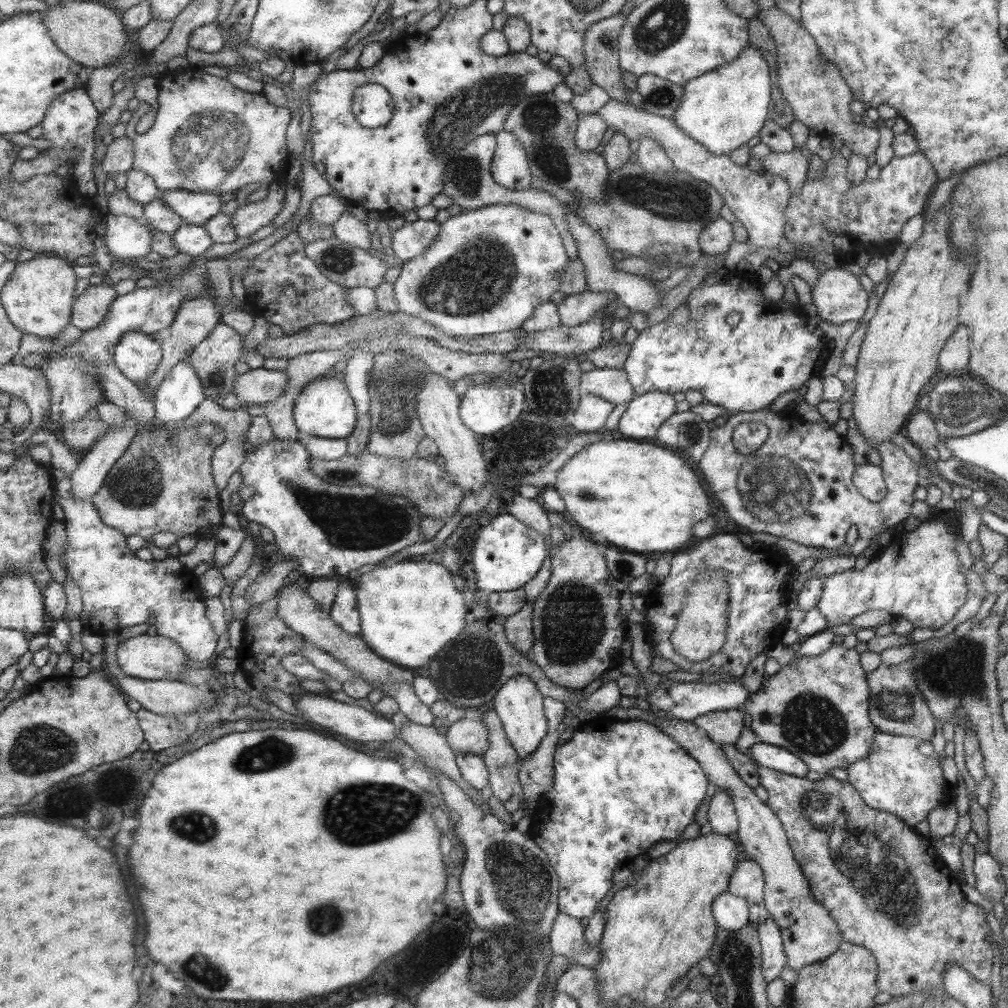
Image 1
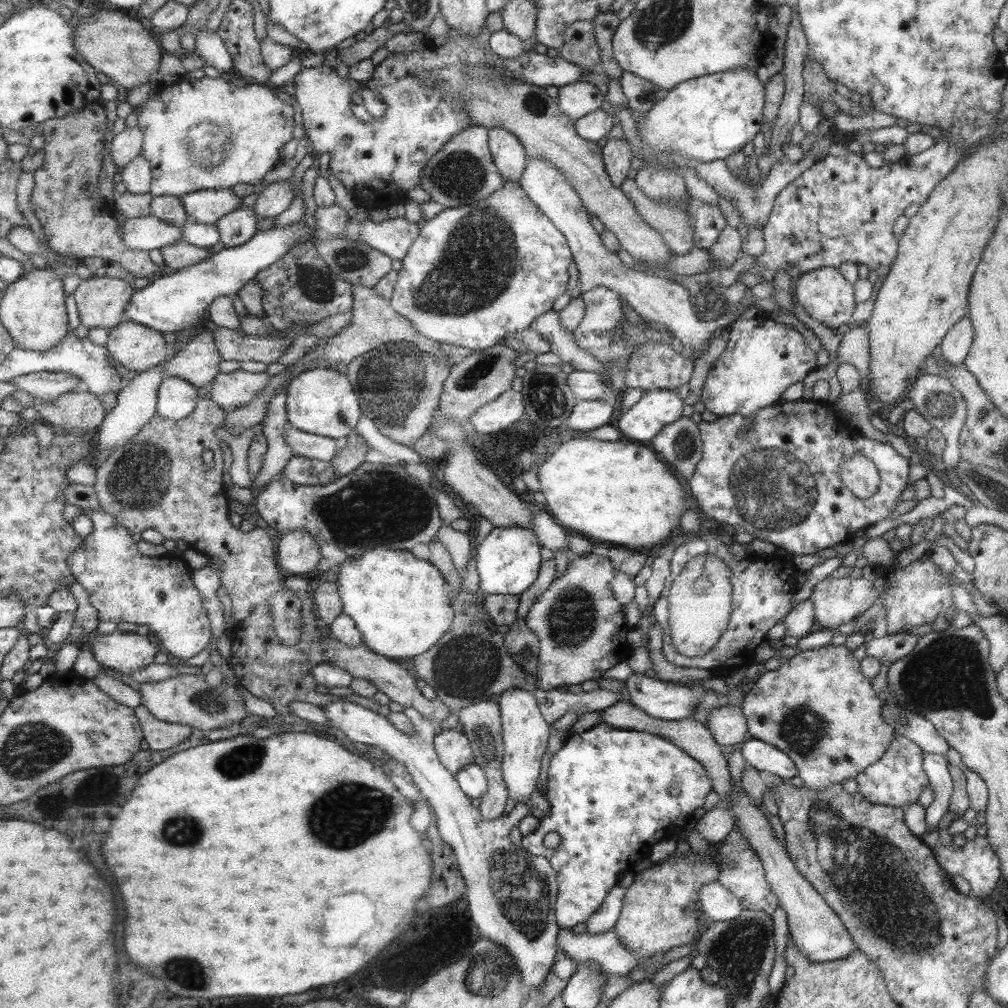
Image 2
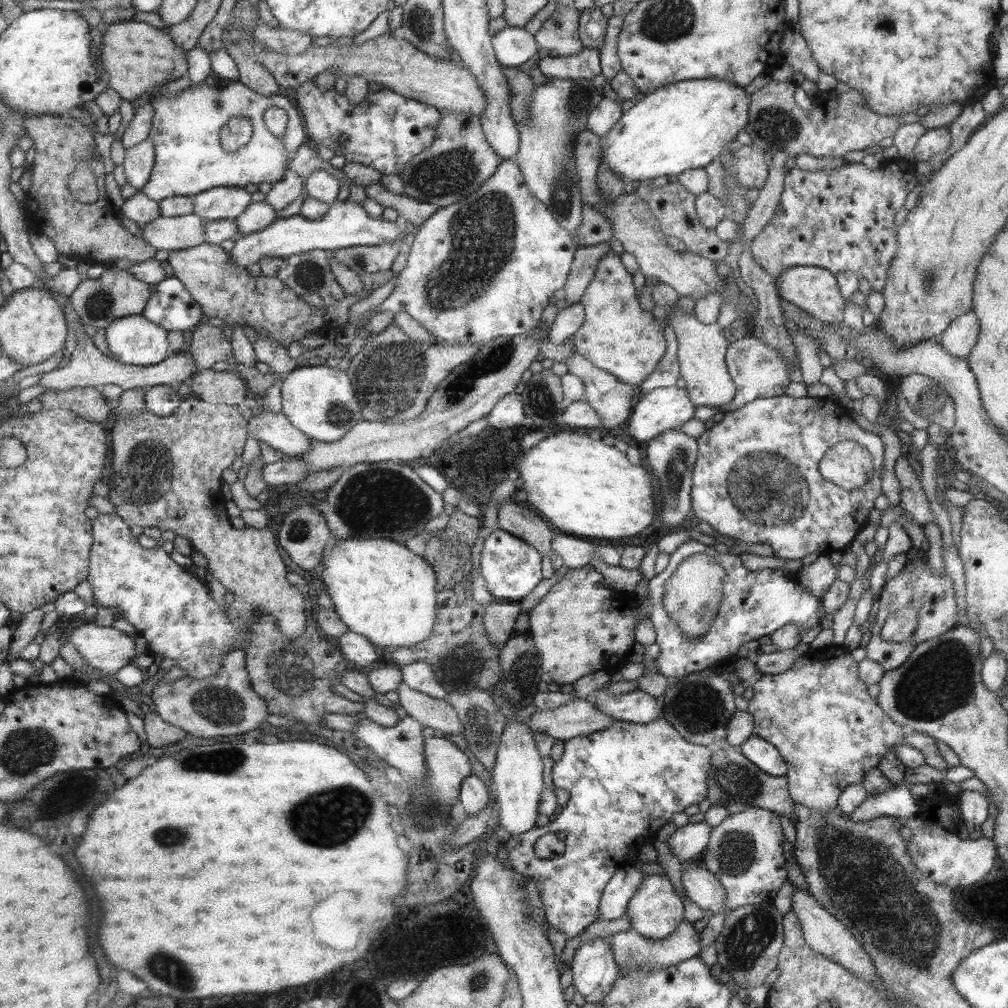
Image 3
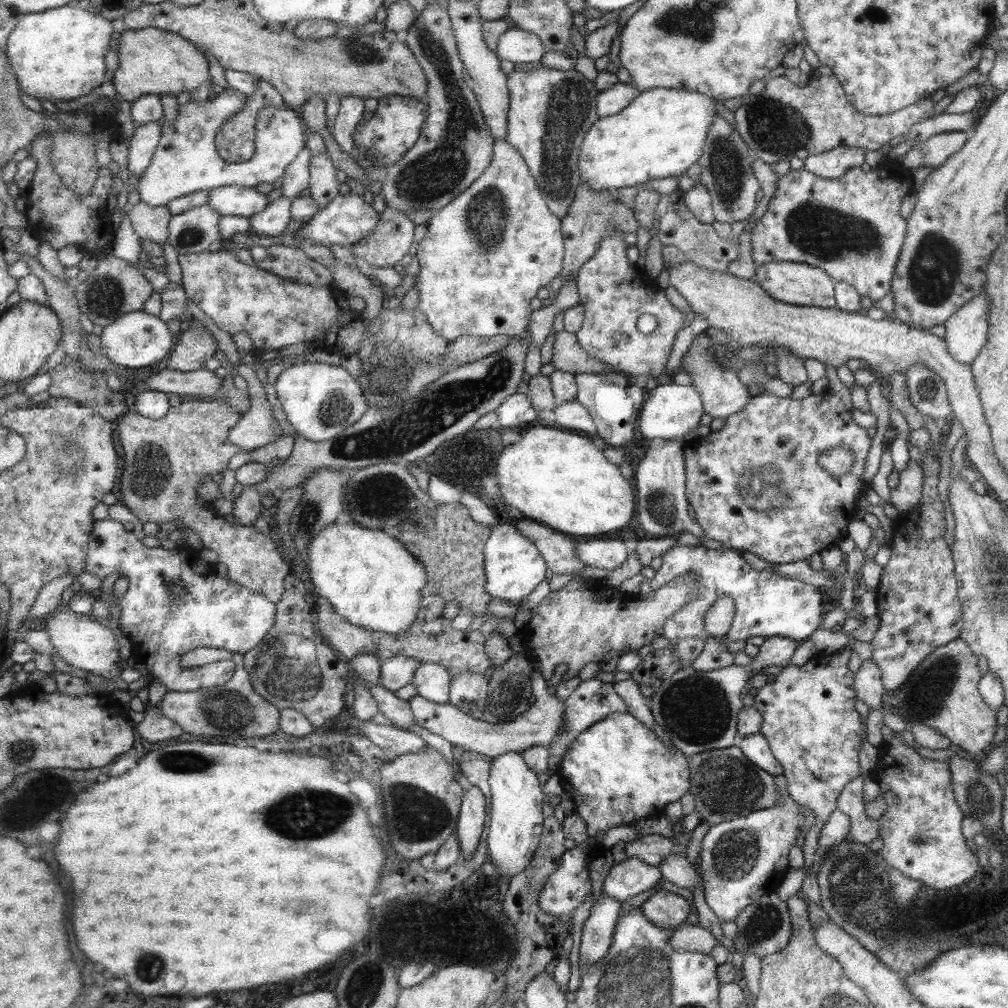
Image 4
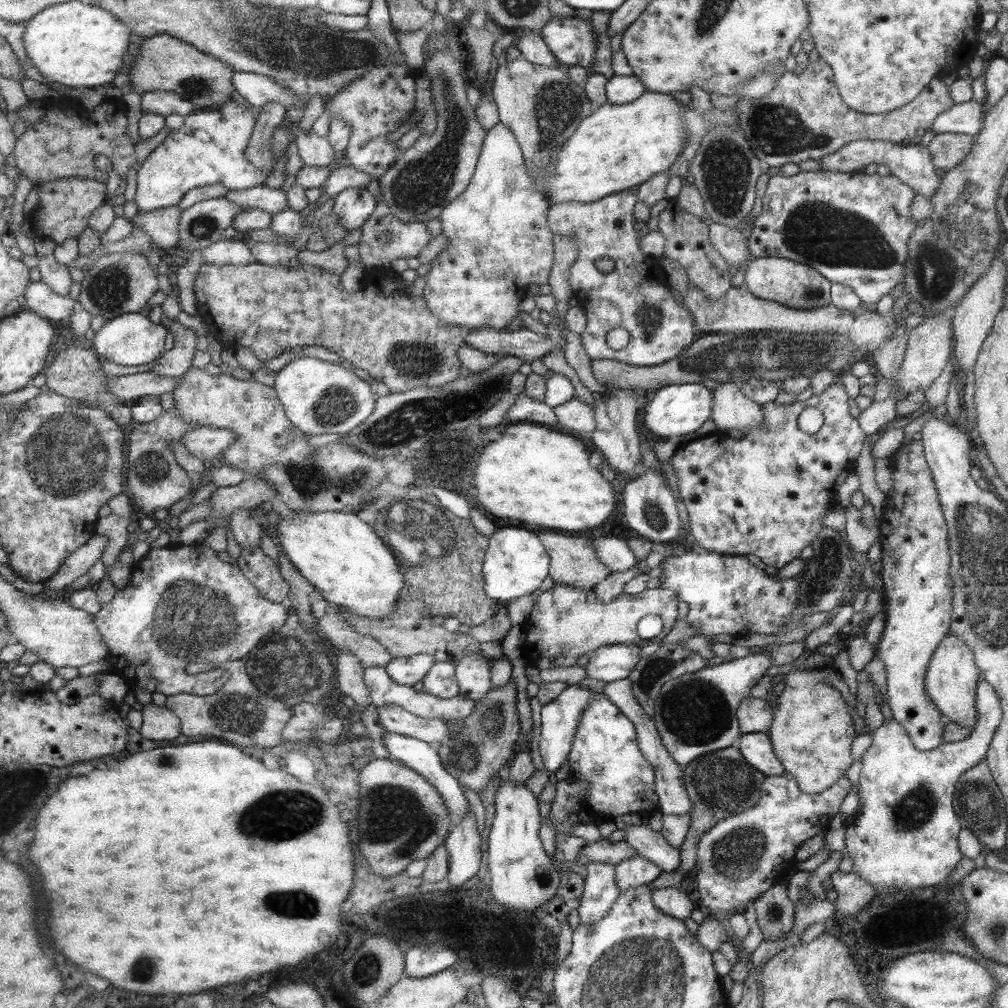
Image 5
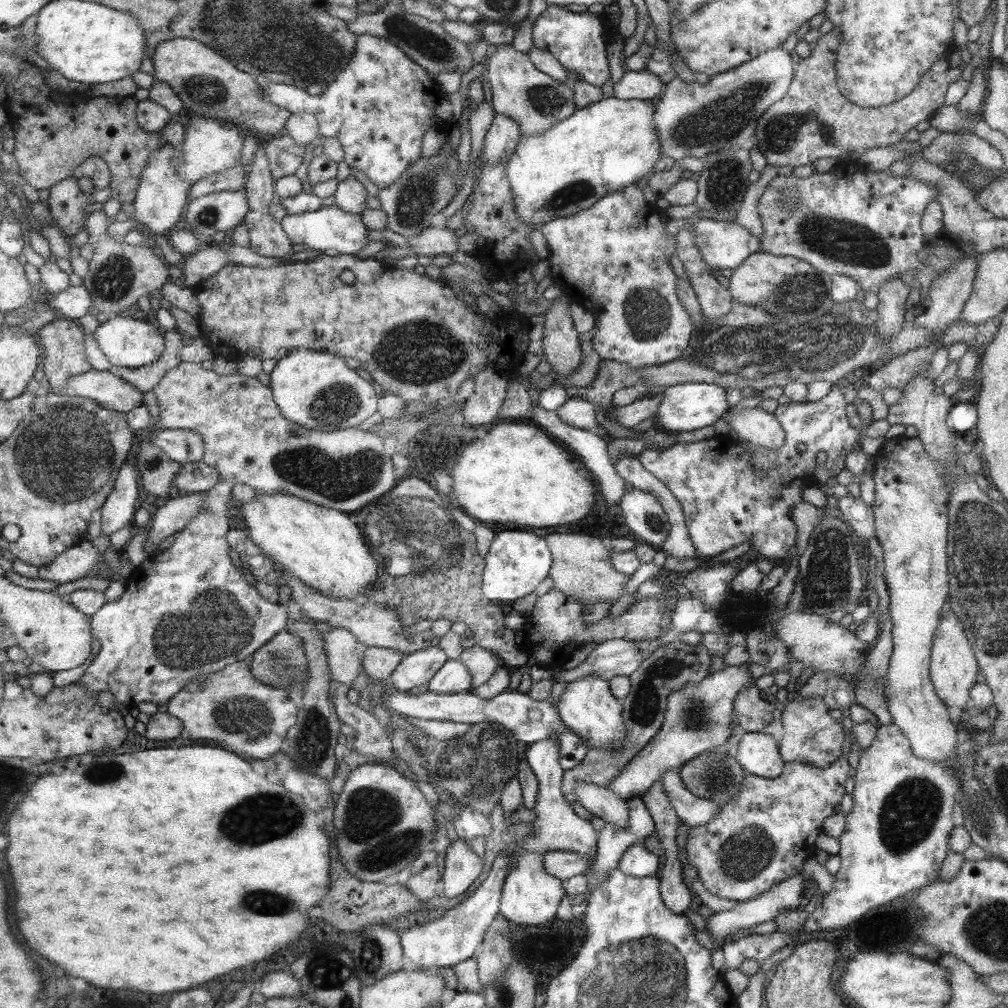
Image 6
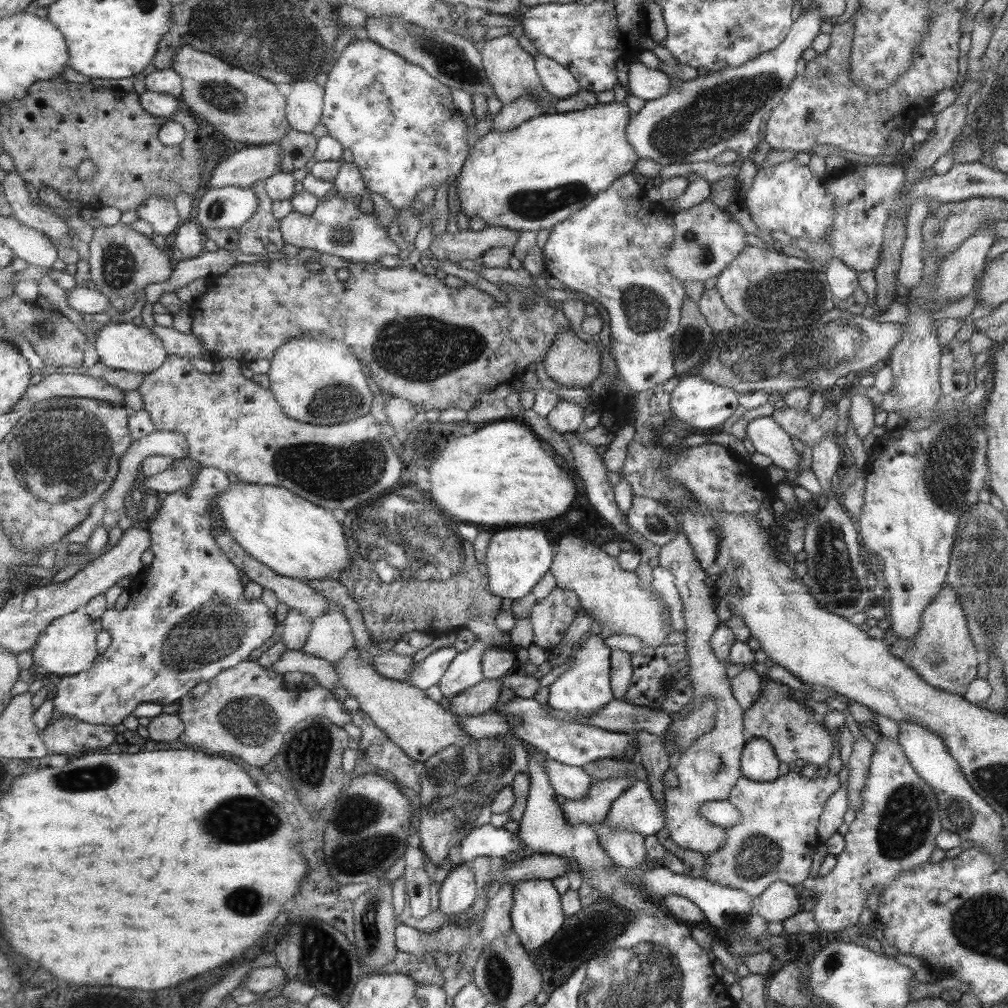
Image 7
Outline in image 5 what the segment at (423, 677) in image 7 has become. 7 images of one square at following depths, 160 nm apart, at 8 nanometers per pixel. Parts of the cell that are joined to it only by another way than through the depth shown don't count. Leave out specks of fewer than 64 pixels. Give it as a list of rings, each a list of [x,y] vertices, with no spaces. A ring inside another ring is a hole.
[[[417,654],[407,658],[396,658],[384,666],[393,683],[403,687],[411,687],[427,674],[434,663],[433,657],[427,654]]]

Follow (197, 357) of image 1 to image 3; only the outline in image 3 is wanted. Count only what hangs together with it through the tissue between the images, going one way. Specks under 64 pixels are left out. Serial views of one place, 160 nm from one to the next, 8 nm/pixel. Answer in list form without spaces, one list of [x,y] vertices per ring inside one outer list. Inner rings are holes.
[[[82,321],[81,325],[76,329],[76,347],[69,358],[68,363],[63,363],[58,368],[48,374],[42,374],[38,380],[38,384],[46,388],[47,393],[53,393],[55,390],[71,390],[72,388],[102,388],[104,385],[116,384],[121,386],[124,391],[150,388],[157,385],[175,384],[175,382],[184,382],[199,371],[198,366],[189,355],[184,351],[178,351],[171,354],[161,364],[153,366],[135,366],[127,365],[118,361],[112,355],[105,355],[95,344],[93,340],[84,331]]]

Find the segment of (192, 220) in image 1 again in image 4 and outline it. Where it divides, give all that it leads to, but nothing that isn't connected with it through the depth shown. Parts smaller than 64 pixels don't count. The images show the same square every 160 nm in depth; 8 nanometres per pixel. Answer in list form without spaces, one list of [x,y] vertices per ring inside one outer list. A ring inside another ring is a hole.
[[[239,185],[220,186],[208,191],[207,206],[213,208],[219,216],[239,216],[245,219],[263,212],[269,200],[263,193],[253,188]]]

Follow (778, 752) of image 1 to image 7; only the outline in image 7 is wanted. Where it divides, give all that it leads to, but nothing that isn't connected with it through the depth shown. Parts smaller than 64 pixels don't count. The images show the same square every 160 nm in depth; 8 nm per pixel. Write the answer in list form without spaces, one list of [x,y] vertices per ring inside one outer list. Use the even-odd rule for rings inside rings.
[[[753,737],[744,744],[740,756],[740,771],[749,780],[771,782],[779,776],[779,761],[770,742],[765,738]]]

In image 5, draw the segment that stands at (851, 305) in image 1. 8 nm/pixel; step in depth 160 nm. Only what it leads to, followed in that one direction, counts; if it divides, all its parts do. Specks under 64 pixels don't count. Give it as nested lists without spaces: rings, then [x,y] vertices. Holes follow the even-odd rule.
[[[751,258],[744,275],[743,286],[757,298],[780,303],[797,310],[816,309],[829,304],[829,281],[813,267],[786,258]]]

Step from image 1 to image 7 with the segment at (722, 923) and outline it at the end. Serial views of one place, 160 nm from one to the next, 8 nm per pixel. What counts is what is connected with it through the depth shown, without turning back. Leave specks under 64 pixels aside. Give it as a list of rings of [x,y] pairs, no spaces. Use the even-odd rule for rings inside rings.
[[[547,759],[546,773],[553,790],[566,800],[579,800],[590,789],[592,778],[581,768]]]

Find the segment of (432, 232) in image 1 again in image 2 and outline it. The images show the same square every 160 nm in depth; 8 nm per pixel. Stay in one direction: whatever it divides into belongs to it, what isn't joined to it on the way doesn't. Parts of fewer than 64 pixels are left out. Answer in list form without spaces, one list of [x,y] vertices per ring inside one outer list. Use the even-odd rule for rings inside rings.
[[[352,217],[347,224],[343,238],[363,243],[393,260],[401,261],[420,233],[418,225],[407,222],[403,217],[385,219],[379,224],[373,224],[369,219],[359,223]]]

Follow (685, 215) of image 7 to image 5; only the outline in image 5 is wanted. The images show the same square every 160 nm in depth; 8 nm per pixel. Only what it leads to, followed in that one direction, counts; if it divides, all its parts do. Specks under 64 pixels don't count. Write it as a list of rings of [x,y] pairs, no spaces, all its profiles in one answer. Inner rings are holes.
[[[710,222],[707,225],[712,247],[719,251],[729,266],[737,268],[747,258],[751,258],[746,247],[745,233],[742,230]]]

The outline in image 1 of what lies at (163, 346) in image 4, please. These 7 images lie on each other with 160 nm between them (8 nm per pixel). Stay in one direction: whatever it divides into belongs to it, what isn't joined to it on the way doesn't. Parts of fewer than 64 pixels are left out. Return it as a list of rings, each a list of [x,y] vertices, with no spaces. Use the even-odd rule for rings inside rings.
[[[143,332],[123,335],[115,350],[114,362],[133,382],[148,381],[160,369],[164,358],[162,343]]]

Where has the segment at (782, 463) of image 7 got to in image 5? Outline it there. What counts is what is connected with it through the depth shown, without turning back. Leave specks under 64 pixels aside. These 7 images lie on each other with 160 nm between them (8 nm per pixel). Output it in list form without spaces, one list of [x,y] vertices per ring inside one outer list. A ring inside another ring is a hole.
[[[732,382],[721,383],[712,390],[712,414],[716,432],[736,428],[747,430],[762,421],[760,405],[744,396]]]

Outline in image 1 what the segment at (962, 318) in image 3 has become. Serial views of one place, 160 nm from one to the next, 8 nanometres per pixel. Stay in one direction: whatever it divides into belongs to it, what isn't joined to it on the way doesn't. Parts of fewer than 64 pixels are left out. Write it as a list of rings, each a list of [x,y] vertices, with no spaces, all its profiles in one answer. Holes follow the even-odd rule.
[[[959,325],[948,340],[945,341],[944,349],[940,351],[940,370],[951,372],[967,368],[968,358],[971,356],[971,339],[968,330]]]

